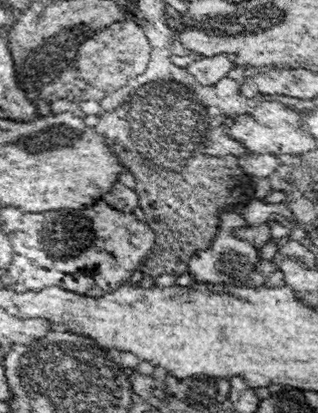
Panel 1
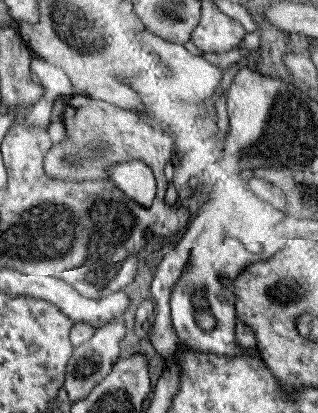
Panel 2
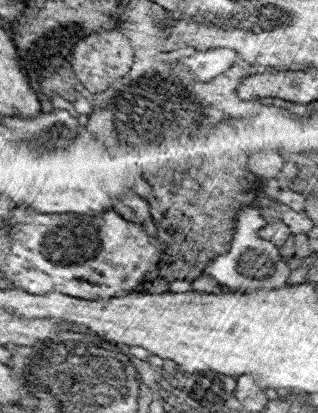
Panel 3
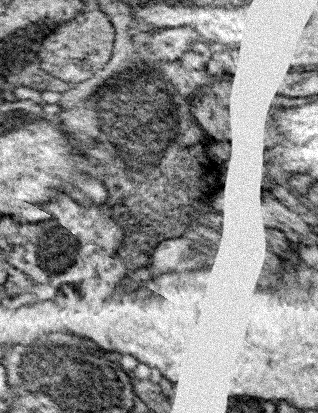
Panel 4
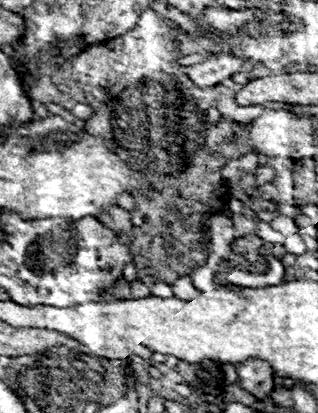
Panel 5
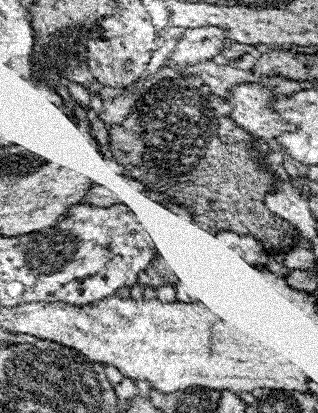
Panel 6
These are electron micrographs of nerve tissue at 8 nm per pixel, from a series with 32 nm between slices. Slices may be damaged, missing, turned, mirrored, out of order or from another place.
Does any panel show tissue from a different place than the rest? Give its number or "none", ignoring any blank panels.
2

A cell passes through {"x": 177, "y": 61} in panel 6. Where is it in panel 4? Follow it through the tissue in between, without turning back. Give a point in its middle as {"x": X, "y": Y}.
{"x": 171, "y": 43}

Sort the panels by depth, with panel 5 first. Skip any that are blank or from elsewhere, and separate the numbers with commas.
5, 3, 1, 4, 6

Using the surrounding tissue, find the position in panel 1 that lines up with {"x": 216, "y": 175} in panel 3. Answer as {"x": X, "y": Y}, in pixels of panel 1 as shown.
{"x": 199, "y": 171}

